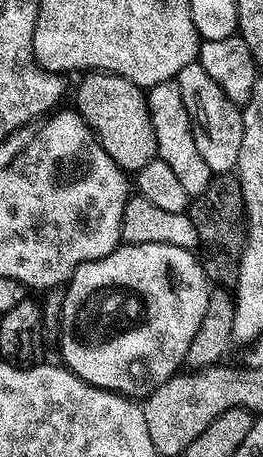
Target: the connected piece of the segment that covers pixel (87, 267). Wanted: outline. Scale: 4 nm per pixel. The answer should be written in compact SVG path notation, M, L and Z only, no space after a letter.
M123 243L118 249L101 259L85 261L77 266L75 274L70 281L66 282L63 289L63 314L59 320L59 340L57 342L59 353L63 356L62 364L93 387L107 389L111 393L119 393L123 397L146 399L154 389L161 387L161 383L165 383L180 372L181 366L185 362L185 351L189 351L189 343L193 343L193 335L197 335L197 327L201 327L201 319L205 315L207 306L208 292L209 282L206 275L203 274L200 258L189 249L169 247L165 243L141 243L140 245Z

